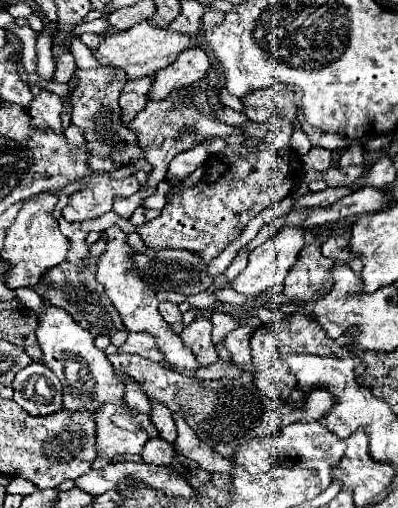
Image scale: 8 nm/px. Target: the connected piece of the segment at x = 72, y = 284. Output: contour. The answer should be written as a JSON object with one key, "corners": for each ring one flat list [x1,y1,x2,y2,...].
{"corners":[[102,238,90,246,88,266,84,270,80,270,78,266,72,266,70,262,62,262,56,268,50,268,42,278,46,278,52,284,50,290,46,290,46,298,50,298,54,306,64,308,80,326,86,326,88,330,92,330,94,336,100,336,100,334,112,336,114,332,122,330,122,320,114,310,114,306,110,306,110,300,106,298,106,294,102,294,102,286,94,282,94,262,98,260,98,254,102,254]]}

